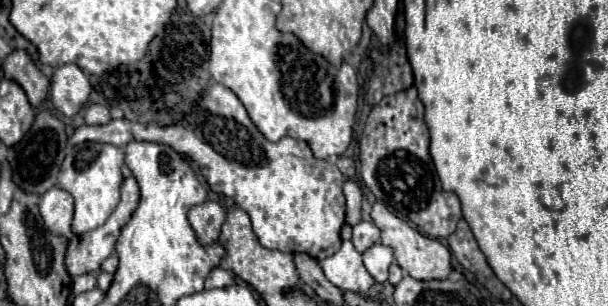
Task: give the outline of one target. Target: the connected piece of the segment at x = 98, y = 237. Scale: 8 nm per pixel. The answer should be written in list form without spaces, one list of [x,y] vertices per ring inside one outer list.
[[[130,175],[130,177],[124,177],[124,181],[122,181],[122,185],[120,185],[120,193],[122,193],[122,197],[120,197],[120,203],[118,203],[116,211],[108,217],[108,221],[106,221],[102,227],[98,227],[98,229],[94,229],[94,231],[88,231],[88,233],[82,233],[82,235],[76,235],[76,237],[70,239],[68,251],[66,251],[66,269],[68,269],[68,273],[70,273],[72,277],[82,275],[82,273],[100,271],[102,261],[104,261],[110,253],[114,253],[114,243],[116,243],[116,239],[118,239],[118,235],[120,235],[120,229],[130,221],[134,209],[138,207],[138,201],[140,201],[138,183],[136,183],[136,179],[134,179],[132,175]]]

